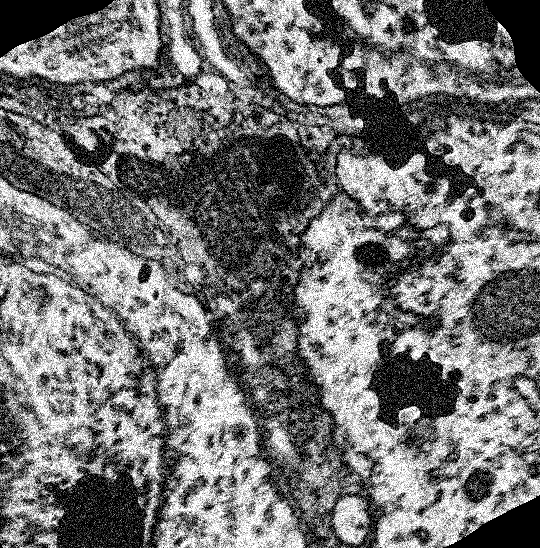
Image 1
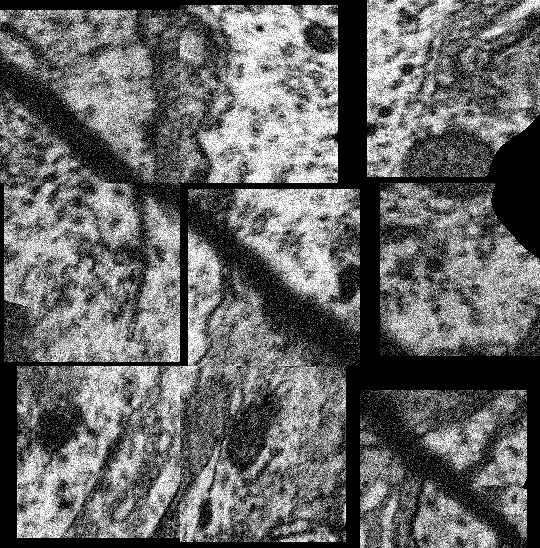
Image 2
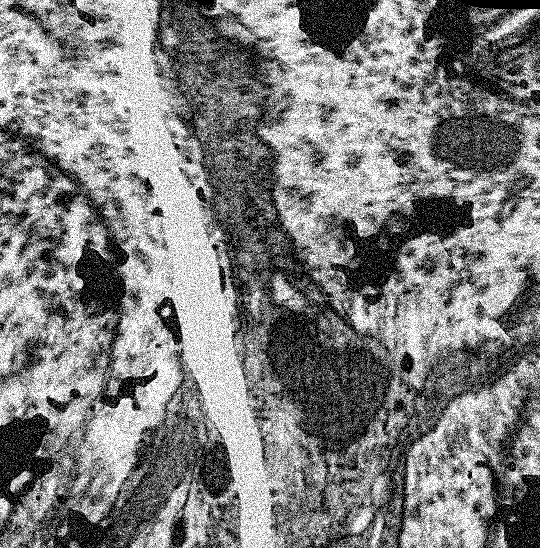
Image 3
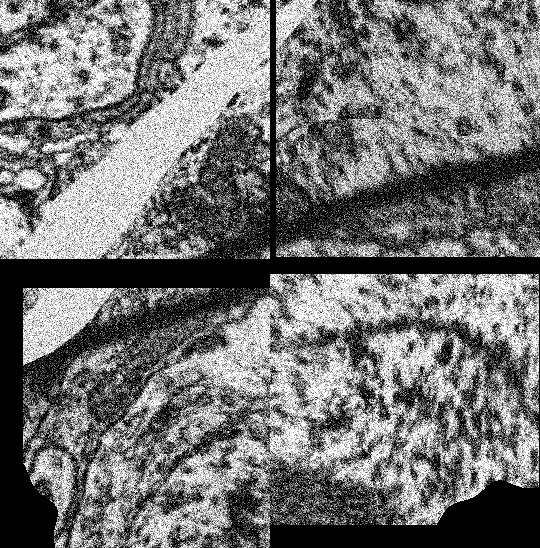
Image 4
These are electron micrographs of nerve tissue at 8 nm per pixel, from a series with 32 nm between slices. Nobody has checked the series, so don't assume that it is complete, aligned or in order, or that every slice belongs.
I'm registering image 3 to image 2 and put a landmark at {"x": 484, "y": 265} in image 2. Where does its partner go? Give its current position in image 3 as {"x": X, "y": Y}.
{"x": 499, "y": 228}

